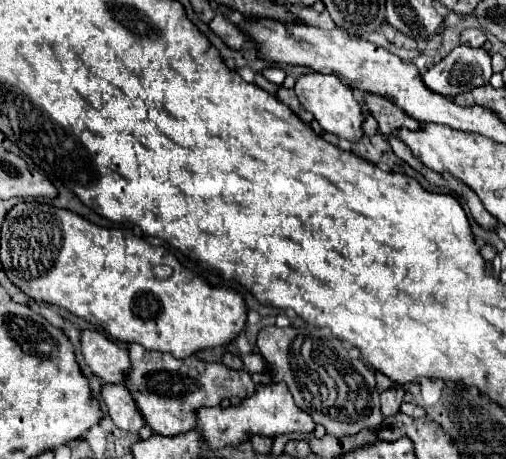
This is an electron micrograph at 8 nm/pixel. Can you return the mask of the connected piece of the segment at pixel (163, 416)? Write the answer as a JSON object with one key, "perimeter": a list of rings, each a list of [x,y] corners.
{"perimeter":[[[128,344],[130,356],[130,370],[124,376],[122,384],[132,394],[144,424],[162,436],[176,436],[186,430],[194,430],[194,412],[200,406],[218,406],[220,400],[226,396],[240,396],[246,398],[254,392],[254,382],[250,374],[244,370],[236,372],[226,368],[224,364],[204,362],[198,356],[188,356],[186,360],[176,360],[170,354],[150,352],[140,344]]]}

